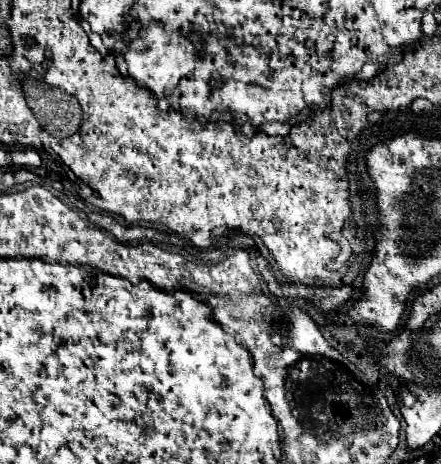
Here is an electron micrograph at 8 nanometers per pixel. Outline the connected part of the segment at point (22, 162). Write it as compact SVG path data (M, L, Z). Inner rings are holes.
M19 150L19 166L39 166L41 158L35 150Z

